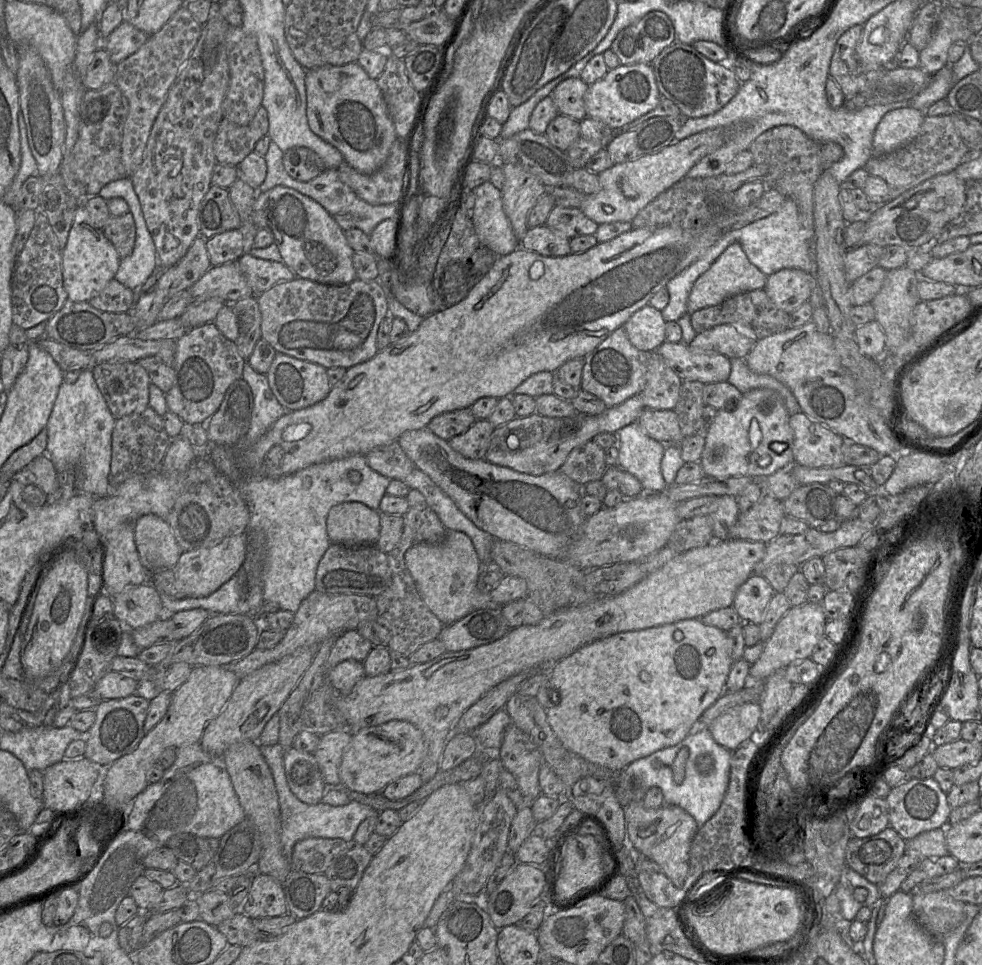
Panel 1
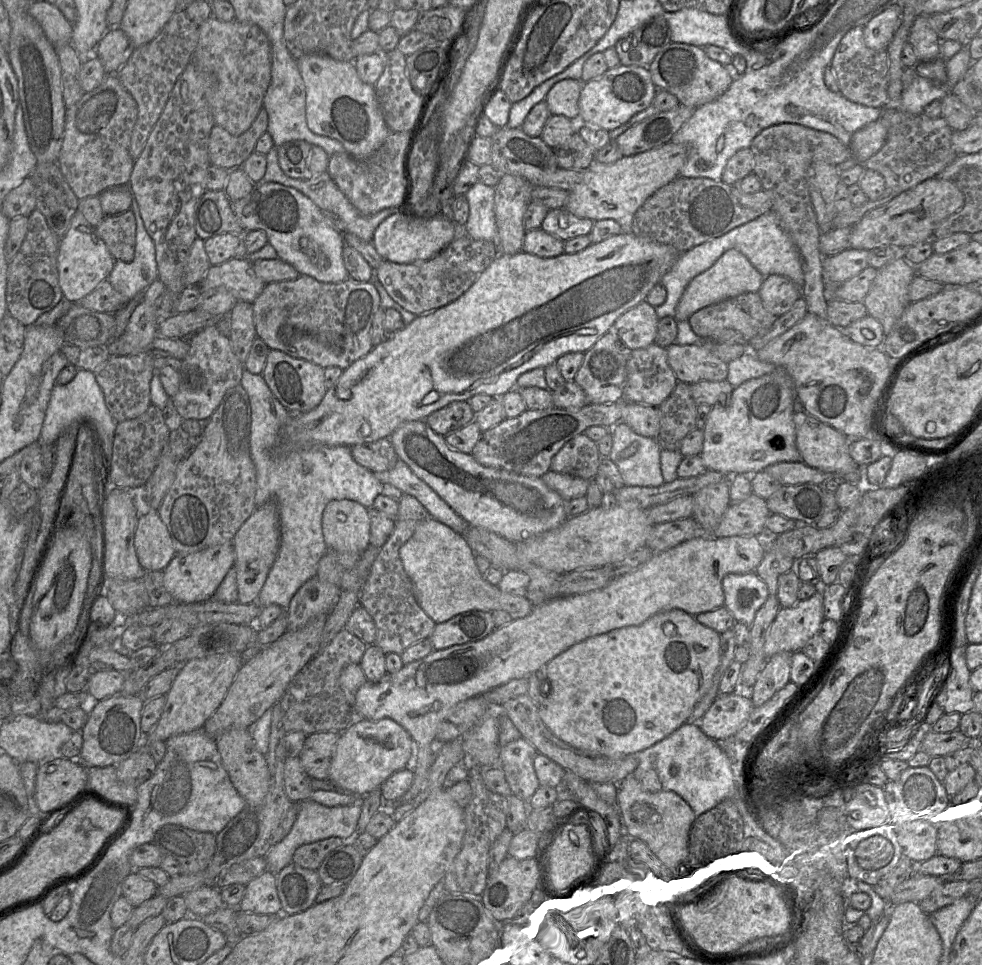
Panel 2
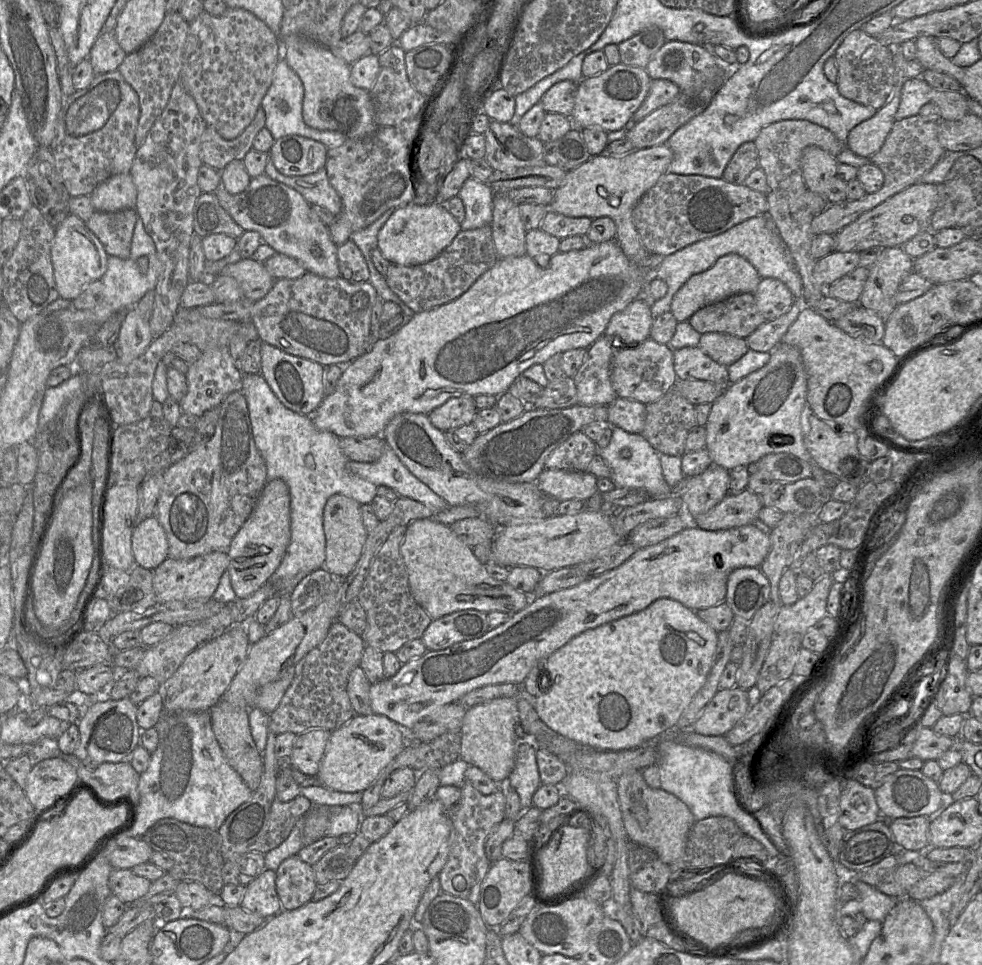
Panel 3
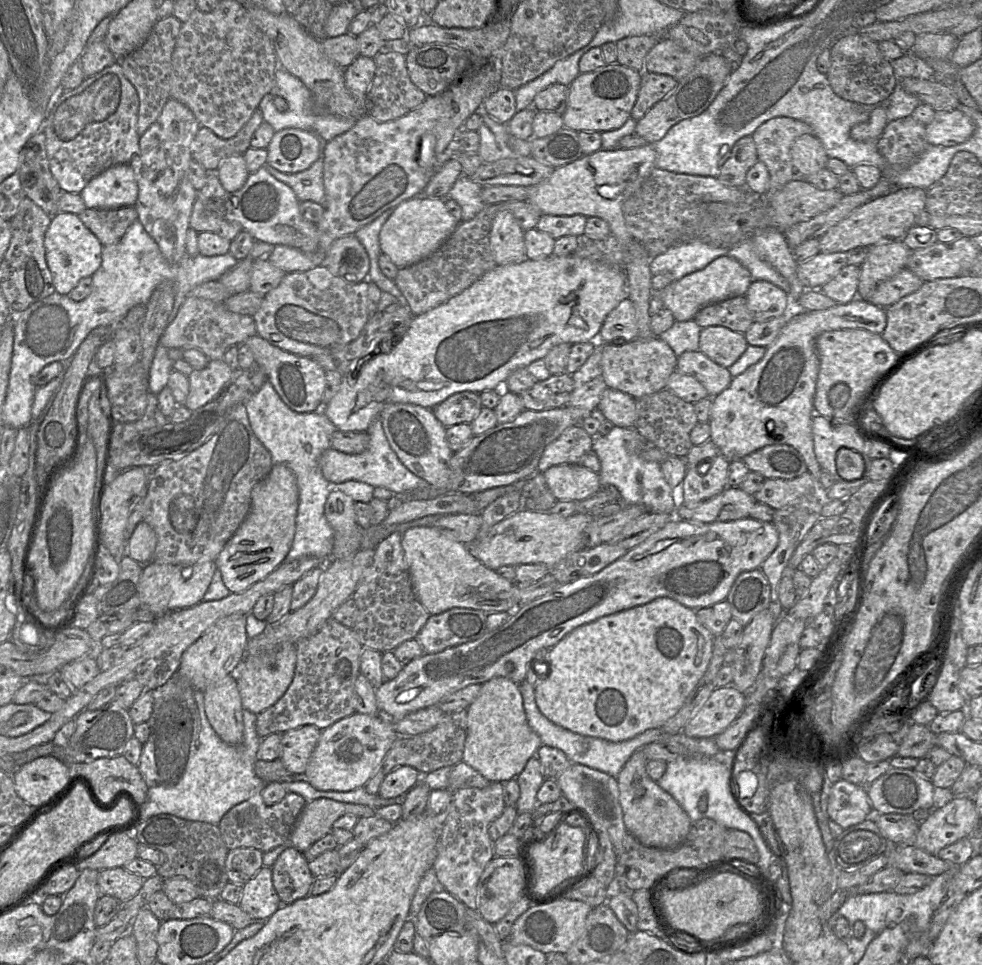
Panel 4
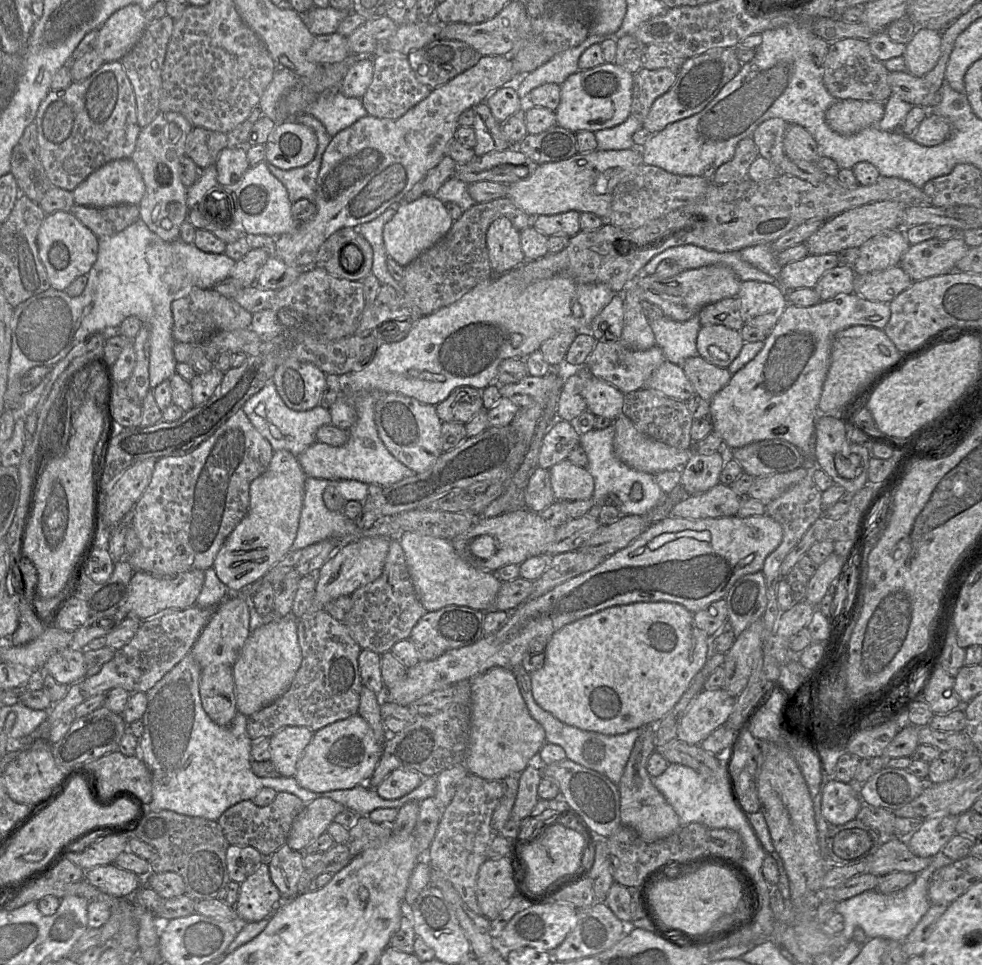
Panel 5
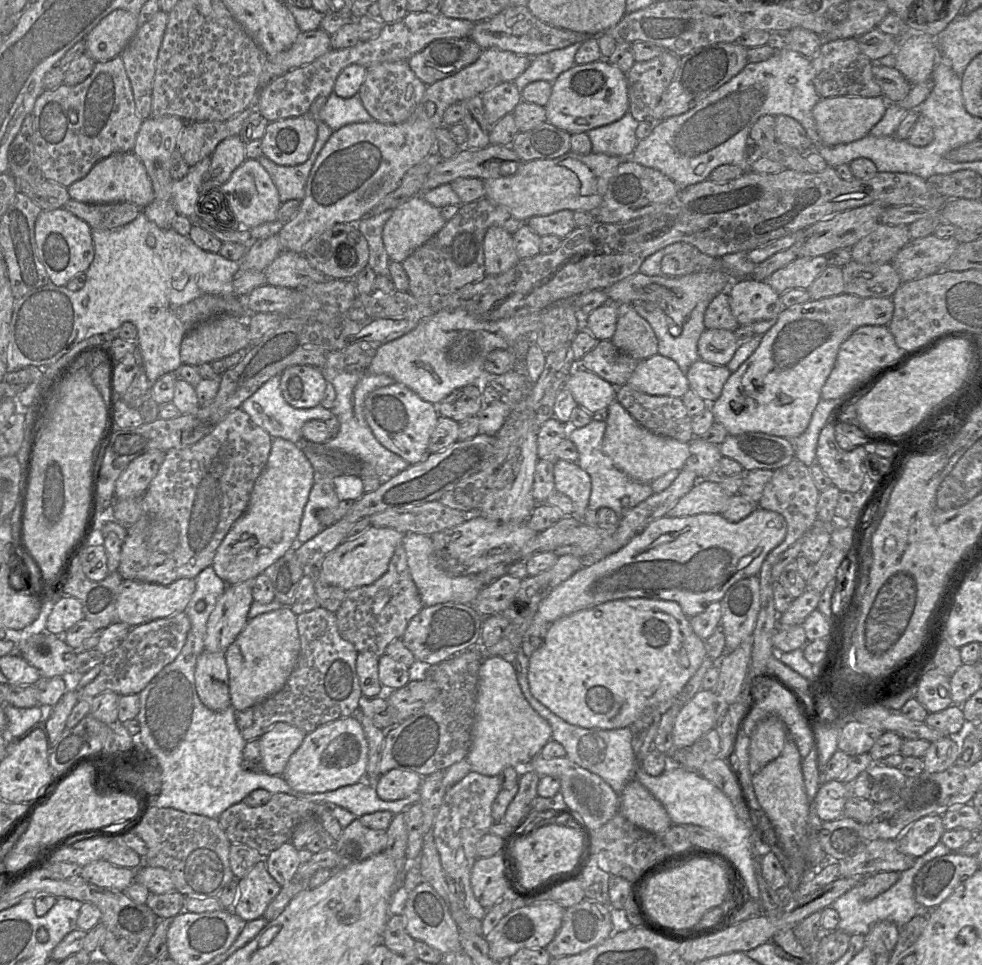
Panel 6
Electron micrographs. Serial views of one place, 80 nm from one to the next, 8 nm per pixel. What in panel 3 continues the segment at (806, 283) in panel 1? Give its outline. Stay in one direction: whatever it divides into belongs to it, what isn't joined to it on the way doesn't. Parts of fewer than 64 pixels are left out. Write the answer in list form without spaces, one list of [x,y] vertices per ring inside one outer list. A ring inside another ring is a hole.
[[[761,278],[753,295],[759,311],[767,321],[785,314],[794,303],[789,288],[775,278]]]

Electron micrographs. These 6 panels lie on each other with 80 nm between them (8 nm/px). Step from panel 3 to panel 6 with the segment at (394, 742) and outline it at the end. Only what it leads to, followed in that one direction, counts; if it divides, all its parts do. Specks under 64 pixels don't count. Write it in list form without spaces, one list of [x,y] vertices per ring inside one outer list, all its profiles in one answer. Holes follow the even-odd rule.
[[[355,716],[340,718],[307,733],[300,747],[291,755],[283,777],[288,785],[304,793],[324,793],[366,779],[368,742]]]

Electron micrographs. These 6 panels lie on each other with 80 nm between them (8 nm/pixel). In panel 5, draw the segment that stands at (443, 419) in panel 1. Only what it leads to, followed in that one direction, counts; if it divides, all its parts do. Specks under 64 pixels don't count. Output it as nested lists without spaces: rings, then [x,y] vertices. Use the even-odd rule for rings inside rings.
[[[459,387],[441,403],[436,412],[442,422],[466,424],[483,409],[482,390],[473,387]]]

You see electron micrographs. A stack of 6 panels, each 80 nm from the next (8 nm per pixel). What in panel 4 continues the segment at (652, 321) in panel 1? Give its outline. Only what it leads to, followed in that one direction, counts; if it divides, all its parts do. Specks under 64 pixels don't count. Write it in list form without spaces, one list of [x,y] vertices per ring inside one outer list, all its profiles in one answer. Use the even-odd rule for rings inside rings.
[[[626,297],[606,316],[595,341],[619,345],[637,338],[636,310],[633,302]]]

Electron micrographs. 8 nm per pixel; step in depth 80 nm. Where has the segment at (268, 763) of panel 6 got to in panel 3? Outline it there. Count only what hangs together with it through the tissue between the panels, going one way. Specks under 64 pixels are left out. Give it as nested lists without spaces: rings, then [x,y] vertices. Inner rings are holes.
[[[312,729],[297,735],[288,764],[309,776],[317,776],[331,731]]]

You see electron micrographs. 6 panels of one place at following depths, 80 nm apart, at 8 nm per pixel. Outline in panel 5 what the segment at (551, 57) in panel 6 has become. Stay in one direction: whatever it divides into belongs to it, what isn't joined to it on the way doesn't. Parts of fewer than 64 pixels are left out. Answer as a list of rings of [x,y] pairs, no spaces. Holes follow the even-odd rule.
[[[590,35],[583,41],[580,45],[570,48],[562,53],[555,55],[552,59],[548,62],[543,64],[542,66],[538,67],[536,70],[530,72],[525,76],[516,75],[510,82],[505,83],[509,84],[509,86],[513,87],[516,91],[518,96],[522,101],[525,101],[529,95],[529,93],[536,87],[541,86],[546,83],[555,83],[561,85],[570,75],[576,73],[578,68],[578,60],[582,53],[589,48],[590,43]]]

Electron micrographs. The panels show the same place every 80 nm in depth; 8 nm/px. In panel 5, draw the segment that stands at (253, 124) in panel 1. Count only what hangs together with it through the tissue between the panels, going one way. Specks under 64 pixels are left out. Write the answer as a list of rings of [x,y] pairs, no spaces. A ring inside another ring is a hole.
[[[256,106],[241,124],[226,133],[193,127],[186,139],[185,156],[200,169],[215,165],[223,149],[246,146],[249,132],[261,115],[261,110]]]

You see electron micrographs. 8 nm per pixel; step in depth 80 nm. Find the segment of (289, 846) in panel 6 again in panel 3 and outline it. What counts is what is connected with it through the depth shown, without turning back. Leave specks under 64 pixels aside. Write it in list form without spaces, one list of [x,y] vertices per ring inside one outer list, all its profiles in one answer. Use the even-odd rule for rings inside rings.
[[[298,855],[284,860],[275,872],[282,910],[298,909],[312,900],[317,887],[315,872]]]

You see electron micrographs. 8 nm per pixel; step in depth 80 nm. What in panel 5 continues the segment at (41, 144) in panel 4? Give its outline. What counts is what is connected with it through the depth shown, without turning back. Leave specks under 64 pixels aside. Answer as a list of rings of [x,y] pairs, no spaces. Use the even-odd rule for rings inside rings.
[[[32,122],[28,125],[19,142],[13,148],[11,154],[11,169],[10,173],[16,179],[21,195],[31,199],[35,203],[39,203],[45,196],[46,192],[55,187],[47,177],[43,165],[39,157],[39,147],[37,142],[37,128],[36,124]]]

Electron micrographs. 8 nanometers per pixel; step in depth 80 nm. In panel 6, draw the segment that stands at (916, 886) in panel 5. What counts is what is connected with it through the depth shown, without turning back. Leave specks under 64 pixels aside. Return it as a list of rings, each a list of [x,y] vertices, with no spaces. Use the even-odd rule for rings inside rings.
[[[940,840],[924,855],[916,858],[912,867],[900,872],[900,877],[894,885],[871,900],[865,901],[862,899],[859,885],[850,889],[836,899],[831,905],[831,907],[838,912],[840,917],[838,929],[852,936],[855,934],[866,935],[869,932],[870,927],[878,921],[889,921],[897,925],[899,928],[903,927],[922,911],[921,907],[915,900],[914,895],[913,883],[916,874],[927,862],[949,852],[950,850]]]

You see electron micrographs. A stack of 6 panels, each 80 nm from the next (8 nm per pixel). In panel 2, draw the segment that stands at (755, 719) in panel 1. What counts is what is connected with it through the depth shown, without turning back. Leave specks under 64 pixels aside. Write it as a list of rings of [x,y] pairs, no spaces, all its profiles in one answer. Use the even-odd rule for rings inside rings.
[[[734,691],[730,694],[719,693],[698,722],[700,729],[705,735],[713,740],[724,740],[735,736],[755,708],[751,698],[746,697],[744,692],[745,691]]]

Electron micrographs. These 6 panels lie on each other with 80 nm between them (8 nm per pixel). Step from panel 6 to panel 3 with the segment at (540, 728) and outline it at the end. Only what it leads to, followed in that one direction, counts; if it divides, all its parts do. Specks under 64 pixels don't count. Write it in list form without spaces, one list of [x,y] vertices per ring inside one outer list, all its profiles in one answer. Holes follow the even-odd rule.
[[[496,698],[487,703],[477,704],[467,709],[461,728],[461,759],[476,766],[495,782],[507,783],[515,763],[515,753],[519,740],[515,733],[518,724],[516,698]]]

